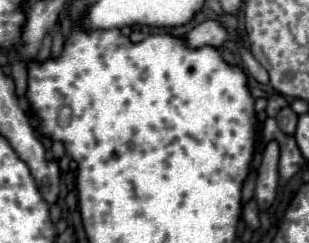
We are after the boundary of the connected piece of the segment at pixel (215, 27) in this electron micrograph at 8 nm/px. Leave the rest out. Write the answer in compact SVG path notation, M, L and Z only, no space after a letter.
M205 20L197 24L189 34L187 34L187 44L191 48L201 48L201 46L221 46L227 36L227 28L219 20Z

